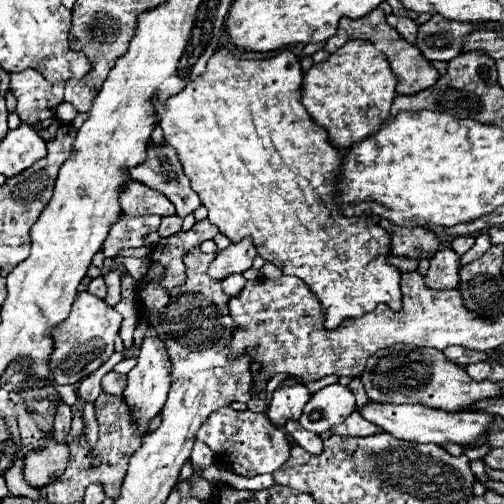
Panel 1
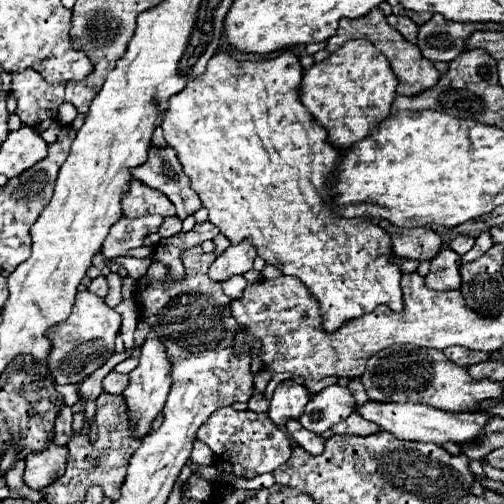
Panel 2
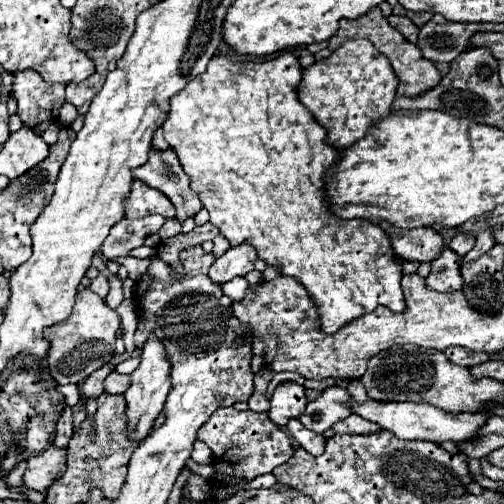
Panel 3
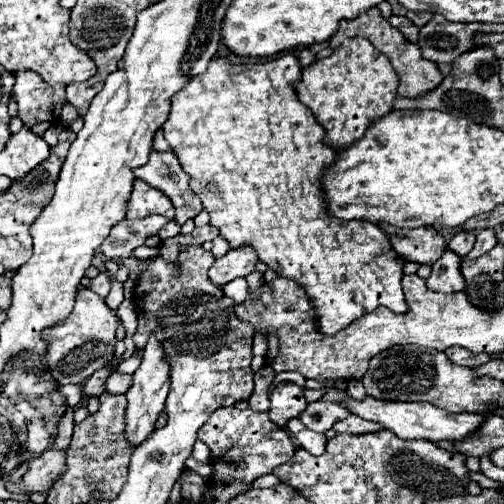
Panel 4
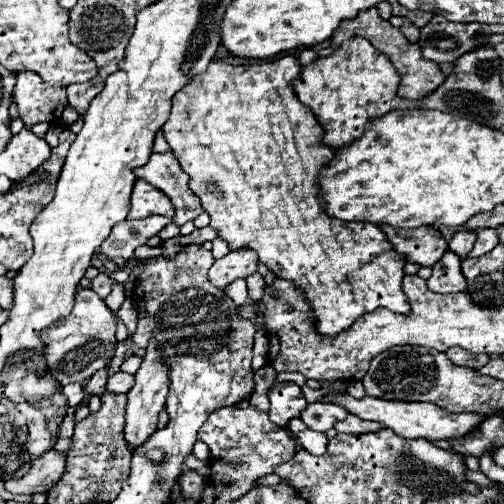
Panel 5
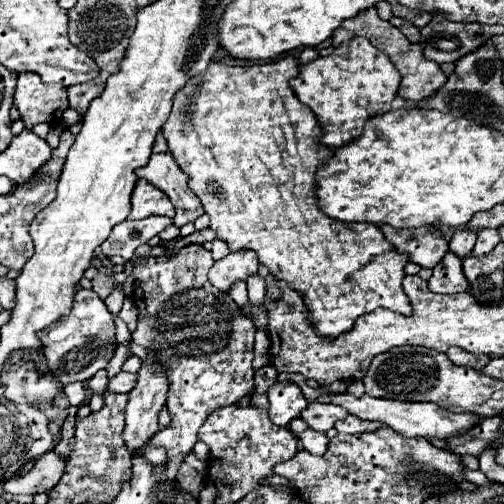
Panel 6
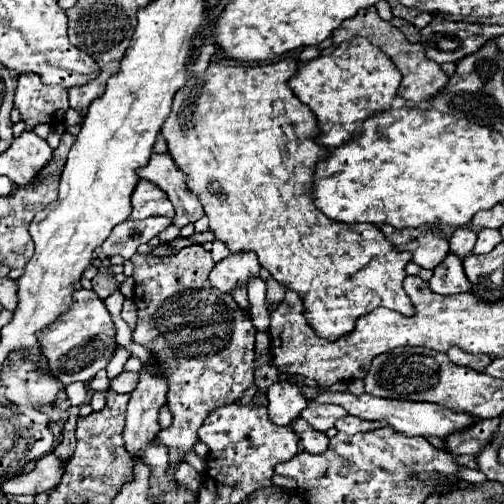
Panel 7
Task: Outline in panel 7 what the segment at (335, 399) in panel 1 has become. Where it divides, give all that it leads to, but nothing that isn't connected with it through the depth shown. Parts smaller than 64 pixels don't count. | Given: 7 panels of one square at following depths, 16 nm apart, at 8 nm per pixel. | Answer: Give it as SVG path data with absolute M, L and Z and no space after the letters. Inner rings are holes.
M308 402L308 406L302 412L302 418L316 430L326 432L334 426L336 420L348 416L348 412L336 404L320 404L320 402Z

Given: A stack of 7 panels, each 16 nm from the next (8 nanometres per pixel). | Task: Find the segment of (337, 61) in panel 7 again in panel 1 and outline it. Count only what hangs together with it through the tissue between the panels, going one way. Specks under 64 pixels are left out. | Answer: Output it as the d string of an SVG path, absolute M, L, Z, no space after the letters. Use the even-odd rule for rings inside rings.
M348 40L342 48L330 54L328 60L314 64L304 72L302 104L314 116L314 122L326 128L328 142L334 148L346 150L376 132L390 116L390 106L396 96L396 76L386 56L368 40Z

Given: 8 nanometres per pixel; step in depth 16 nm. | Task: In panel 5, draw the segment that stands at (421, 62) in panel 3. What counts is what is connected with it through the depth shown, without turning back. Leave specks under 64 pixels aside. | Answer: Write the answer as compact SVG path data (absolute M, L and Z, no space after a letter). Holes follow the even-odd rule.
M368 8L368 10L360 12L356 18L344 20L344 22L340 24L340 28L336 30L336 34L332 36L332 46L338 48L338 46L342 44L342 40L348 40L348 38L352 38L352 36L364 36L364 38L370 40L380 52L384 52L384 54L390 58L390 62L394 64L394 68L400 72L402 82L400 82L400 88L398 88L398 96L400 96L400 98L408 98L408 100L420 100L422 96L426 98L428 92L432 94L432 92L446 80L446 76L442 74L442 70L438 68L436 62L426 60L426 58L422 56L420 44L408 42L400 30L394 28L394 32L392 32L392 28L394 28L394 26L392 26L390 22L386 22L386 20L380 18L380 14L378 14L376 8Z

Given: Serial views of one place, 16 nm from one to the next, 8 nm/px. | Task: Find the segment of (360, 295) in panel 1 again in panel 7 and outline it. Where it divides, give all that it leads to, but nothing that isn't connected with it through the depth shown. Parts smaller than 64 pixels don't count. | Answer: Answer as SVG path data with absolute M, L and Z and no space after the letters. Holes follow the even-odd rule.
M292 58L256 66L210 64L206 74L194 80L192 92L196 90L196 102L188 102L192 92L176 92L172 112L160 132L168 144L168 154L186 174L188 190L202 202L216 240L224 242L232 254L256 252L260 264L272 278L302 298L306 320L314 332L334 342L348 336L356 320L378 306L386 306L404 316L414 314L414 306L402 288L406 278L404 268L412 260L412 254L396 246L390 250L390 242L374 224L336 224L314 206L310 180L316 164L328 156L328 150L314 138L318 136L318 124L312 110L288 86L296 70L298 64Z

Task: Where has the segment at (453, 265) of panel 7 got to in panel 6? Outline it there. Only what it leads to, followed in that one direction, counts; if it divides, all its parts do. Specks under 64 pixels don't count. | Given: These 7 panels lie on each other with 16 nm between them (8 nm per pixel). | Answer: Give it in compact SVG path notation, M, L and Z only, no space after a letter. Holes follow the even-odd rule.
M448 252L444 260L434 268L432 278L428 280L428 286L436 294L458 294L468 290L468 280L462 272L462 260Z

